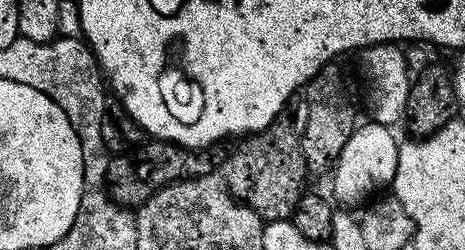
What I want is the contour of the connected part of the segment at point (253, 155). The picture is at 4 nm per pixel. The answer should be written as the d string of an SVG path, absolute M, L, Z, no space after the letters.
M297 94L281 107L279 114L262 132L246 135L234 147L231 156L220 161L219 173L225 179L227 190L265 222L290 219L306 191L307 165L301 149L303 130L307 130L307 102L304 95Z

